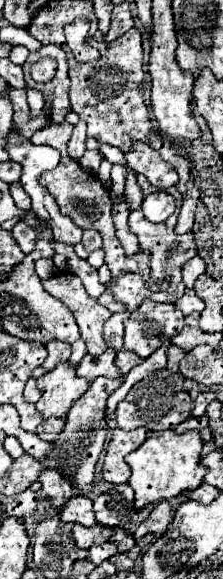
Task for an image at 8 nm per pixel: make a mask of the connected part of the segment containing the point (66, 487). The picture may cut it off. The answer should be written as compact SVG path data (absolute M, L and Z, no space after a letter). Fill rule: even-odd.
M47 467L41 475L39 481L43 483L43 491L53 499L53 505L57 509L61 509L61 505L65 503L65 499L69 499L73 495L73 487L71 483L63 477L63 473L59 469L51 469Z

